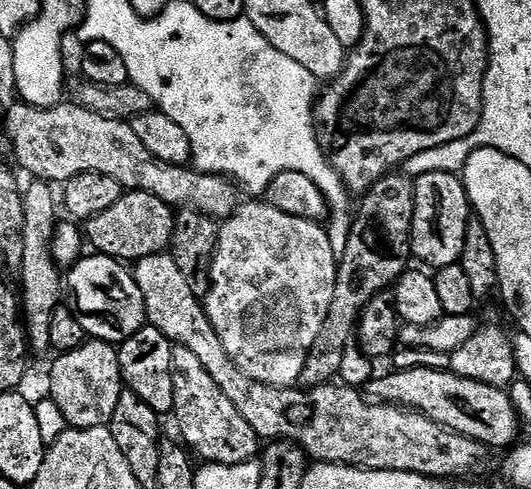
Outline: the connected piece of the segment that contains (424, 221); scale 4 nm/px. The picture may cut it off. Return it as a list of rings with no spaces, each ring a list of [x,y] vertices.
[[[430,172],[418,177],[415,180],[415,217],[411,231],[414,259],[431,270],[460,263],[463,259],[467,225],[472,223],[472,220],[471,201],[467,199],[462,179],[456,173]]]

